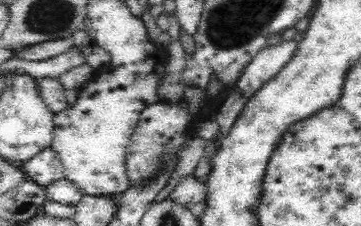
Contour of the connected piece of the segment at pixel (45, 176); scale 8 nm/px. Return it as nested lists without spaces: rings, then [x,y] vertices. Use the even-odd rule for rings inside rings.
[[[50,147],[43,149],[29,161],[25,161],[23,169],[28,179],[44,188],[64,177],[62,163]]]

